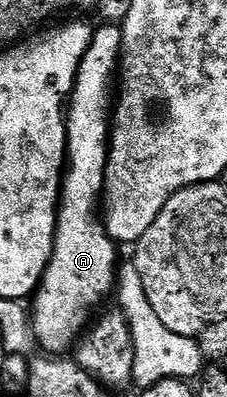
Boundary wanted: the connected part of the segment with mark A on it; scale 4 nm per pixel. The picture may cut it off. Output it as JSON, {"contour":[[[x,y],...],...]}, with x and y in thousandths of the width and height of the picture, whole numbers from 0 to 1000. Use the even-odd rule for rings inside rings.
{"contour":[[[445,63],[410,81],[410,101],[383,134],[357,146],[339,176],[339,204],[295,270],[295,327],[304,378],[295,428],[269,466],[269,509],[251,524],[251,584],[233,610],[233,645],[207,668],[181,720],[141,746],[137,811],[167,866],[216,889],[286,889],[344,861],[348,846],[396,821],[410,781],[458,758],[463,743],[502,741],[520,710],[520,615],[463,579],[436,524],[454,511],[463,476],[463,411],[480,403],[489,358],[489,272],[507,259],[507,191],[524,179],[533,144],[533,71],[515,63]]]}

